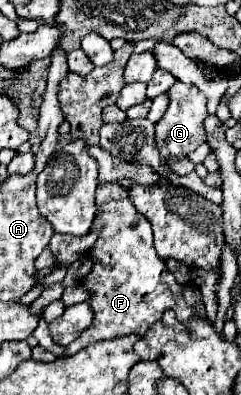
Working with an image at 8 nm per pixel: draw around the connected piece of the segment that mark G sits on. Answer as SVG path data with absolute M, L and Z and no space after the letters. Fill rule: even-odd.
M176 81L168 89L168 109L164 117L156 123L156 147L162 157L162 165L168 167L170 157L186 157L190 155L198 145L204 143L204 129L202 121L208 115L206 111L206 97L192 85Z

